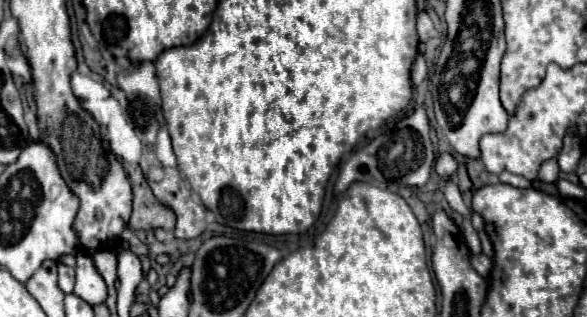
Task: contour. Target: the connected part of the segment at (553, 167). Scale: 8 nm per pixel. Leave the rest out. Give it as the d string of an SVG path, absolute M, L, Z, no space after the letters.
M552 158L550 162L544 162L544 166L540 166L540 172L538 172L538 180L544 182L544 184L556 184L558 180L558 162Z

